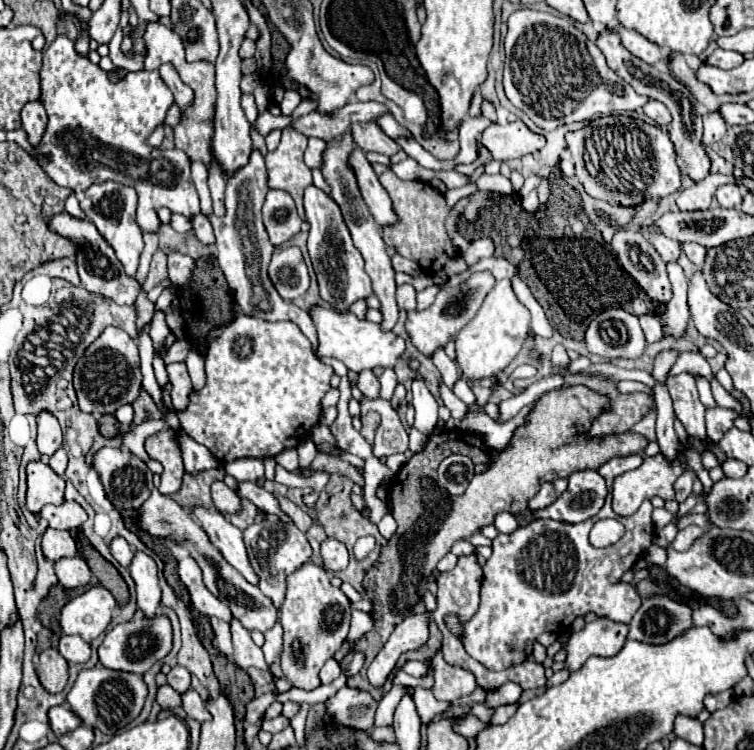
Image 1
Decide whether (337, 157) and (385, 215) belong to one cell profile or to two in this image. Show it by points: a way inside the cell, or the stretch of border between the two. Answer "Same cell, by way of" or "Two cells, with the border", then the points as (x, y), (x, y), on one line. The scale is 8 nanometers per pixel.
Two cells, with the border (356, 148), (351, 153), (348, 164), (352, 172), (355, 172), (361, 195), (373, 219), (382, 228)

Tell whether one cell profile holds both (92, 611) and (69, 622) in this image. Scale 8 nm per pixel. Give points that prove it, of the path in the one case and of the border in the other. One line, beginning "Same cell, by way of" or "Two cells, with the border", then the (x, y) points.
Same cell, by way of (89, 610)

